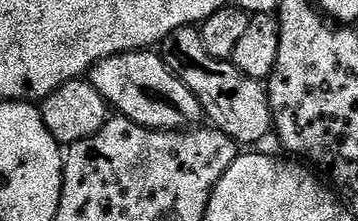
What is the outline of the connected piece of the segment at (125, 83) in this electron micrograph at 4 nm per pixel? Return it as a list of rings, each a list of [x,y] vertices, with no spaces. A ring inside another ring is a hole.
[[[150,49],[130,50],[127,54],[103,58],[89,71],[89,80],[112,111],[133,120],[138,126],[150,130],[185,130],[198,127],[204,121],[197,96],[193,96],[158,53]]]

